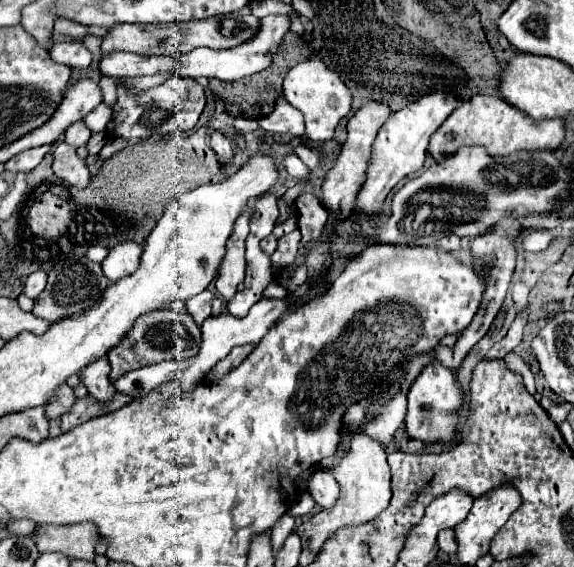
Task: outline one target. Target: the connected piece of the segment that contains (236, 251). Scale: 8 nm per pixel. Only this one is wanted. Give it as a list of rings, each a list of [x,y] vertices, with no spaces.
[[[246,209],[246,213],[242,213],[242,217],[238,217],[238,225],[234,225],[234,237],[230,237],[230,241],[226,243],[226,257],[218,271],[216,289],[226,303],[232,301],[238,285],[244,279],[244,269],[246,269],[244,253],[246,253],[246,235],[250,233],[250,229],[248,229],[250,215],[252,215],[250,209]]]

